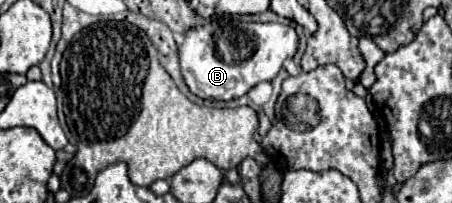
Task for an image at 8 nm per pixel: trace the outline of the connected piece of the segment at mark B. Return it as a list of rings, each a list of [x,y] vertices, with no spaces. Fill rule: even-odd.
[[[216,16],[208,24],[188,30],[178,50],[180,50],[182,76],[192,94],[204,100],[234,100],[244,96],[256,84],[272,80],[280,72],[284,60],[294,56],[296,48],[298,48],[298,34],[288,24],[274,24],[274,22],[258,24],[258,22],[238,20],[236,16]]]

